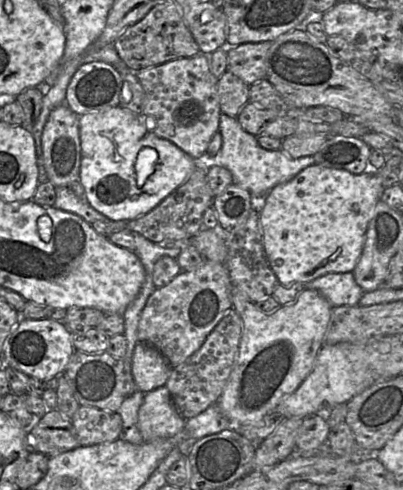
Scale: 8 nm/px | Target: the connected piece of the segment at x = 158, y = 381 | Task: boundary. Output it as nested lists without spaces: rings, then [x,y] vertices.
[[[138,343],[132,356],[132,376],[136,388],[148,393],[166,385],[171,366],[165,357],[154,347]]]

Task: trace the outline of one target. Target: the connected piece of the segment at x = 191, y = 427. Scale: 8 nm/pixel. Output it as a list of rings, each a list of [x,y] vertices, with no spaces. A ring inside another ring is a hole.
[[[217,403],[209,406],[197,416],[185,421],[186,439],[198,440],[219,433],[230,427],[230,422],[222,414]]]

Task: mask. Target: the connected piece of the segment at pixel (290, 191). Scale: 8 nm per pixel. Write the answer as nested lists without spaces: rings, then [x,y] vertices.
[[[313,164],[286,183],[275,186],[260,202],[260,224],[262,227],[263,246],[271,269],[273,270],[279,284],[289,286],[293,283],[308,283],[328,273],[348,273],[352,272],[363,251],[366,232],[377,202],[384,187],[380,171],[367,171],[360,175],[355,175],[344,169],[335,169]]]

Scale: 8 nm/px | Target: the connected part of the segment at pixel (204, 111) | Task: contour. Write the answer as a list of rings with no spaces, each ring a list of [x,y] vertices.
[[[199,53],[191,58],[179,58],[150,68],[133,71],[145,91],[143,114],[153,118],[153,132],[189,154],[198,165],[208,167],[204,160],[213,135],[219,130],[221,110],[217,91],[217,81],[210,69],[209,56]]]

